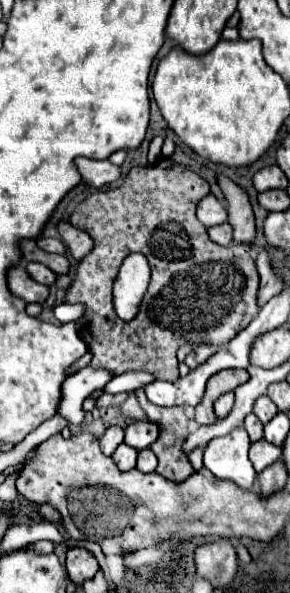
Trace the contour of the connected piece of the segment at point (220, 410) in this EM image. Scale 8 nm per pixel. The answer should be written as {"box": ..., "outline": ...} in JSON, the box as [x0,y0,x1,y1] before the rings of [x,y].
{"box":[214,392,234,418],"outline":[[[234,392],[222,394],[222,396],[214,402],[214,414],[216,414],[218,418],[226,418],[228,412],[232,410],[232,404],[234,404]]]}

